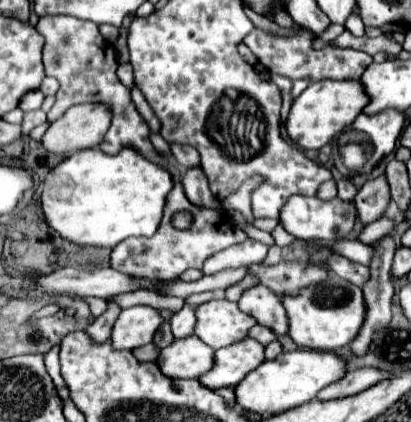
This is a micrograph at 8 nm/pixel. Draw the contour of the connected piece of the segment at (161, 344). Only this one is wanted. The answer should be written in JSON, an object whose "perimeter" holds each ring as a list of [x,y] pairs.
{"perimeter":[[[164,322],[164,324],[160,324],[160,328],[156,330],[156,334],[154,334],[154,340],[152,340],[158,348],[166,348],[168,344],[172,344],[174,342],[174,336],[170,336],[170,326],[168,326],[168,322]]]}

